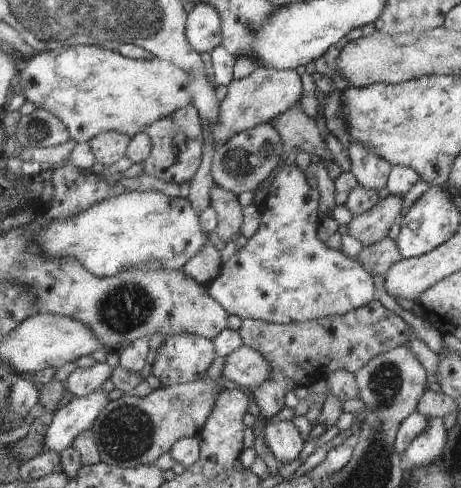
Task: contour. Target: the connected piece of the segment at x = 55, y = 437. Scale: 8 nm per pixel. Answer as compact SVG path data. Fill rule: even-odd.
M103 388L85 397L73 396L69 403L54 413L53 423L43 438L43 449L56 451L73 446L73 440L94 427L100 413L110 404Z

